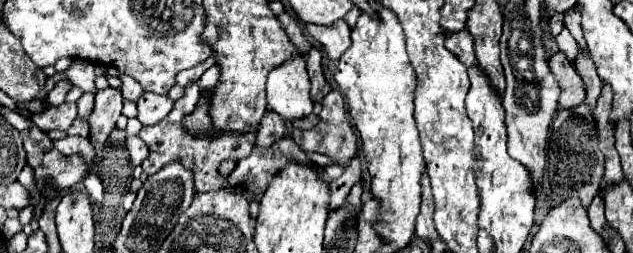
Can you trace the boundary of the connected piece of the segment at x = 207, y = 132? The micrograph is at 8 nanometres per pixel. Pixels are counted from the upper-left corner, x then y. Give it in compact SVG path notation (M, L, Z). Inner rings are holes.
M200 92L200 100L194 112L190 112L188 116L184 116L184 130L188 134L192 134L194 138L206 138L212 140L216 136L220 136L222 132L216 130L216 126L212 124L212 116L210 116L210 102L212 102L212 92Z

